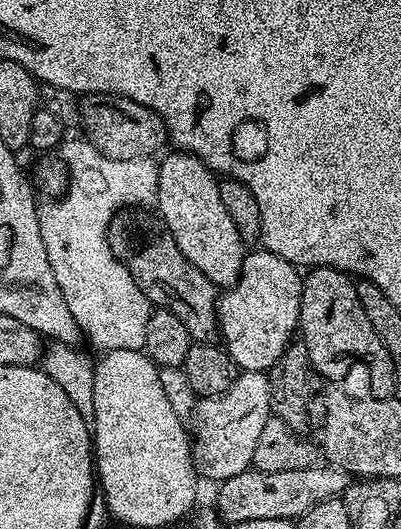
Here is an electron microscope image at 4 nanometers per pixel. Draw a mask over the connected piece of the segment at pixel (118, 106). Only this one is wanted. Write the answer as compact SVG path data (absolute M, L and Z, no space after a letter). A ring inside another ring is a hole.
M87 93L80 102L80 126L85 137L104 156L112 160L140 160L157 155L157 150L161 148L162 141L167 141L166 125L155 110L149 110L144 104L136 104L130 98L121 96L111 97L108 94Z

